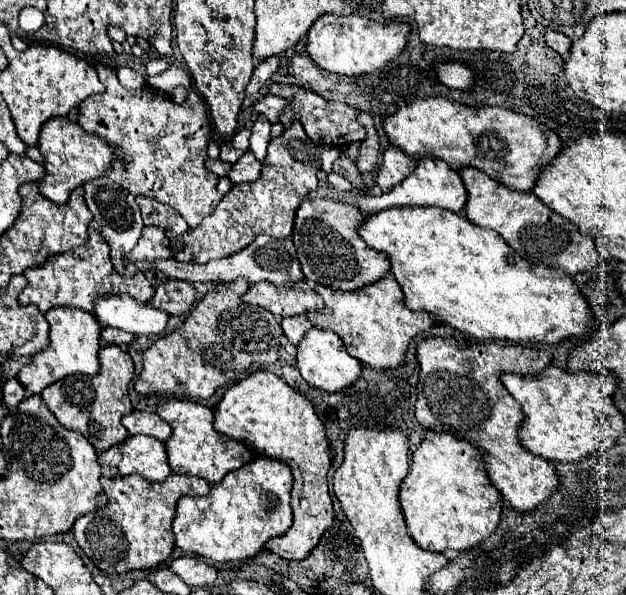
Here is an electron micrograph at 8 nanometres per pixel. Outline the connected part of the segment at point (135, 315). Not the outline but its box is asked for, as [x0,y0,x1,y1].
[92,295,168,335]

